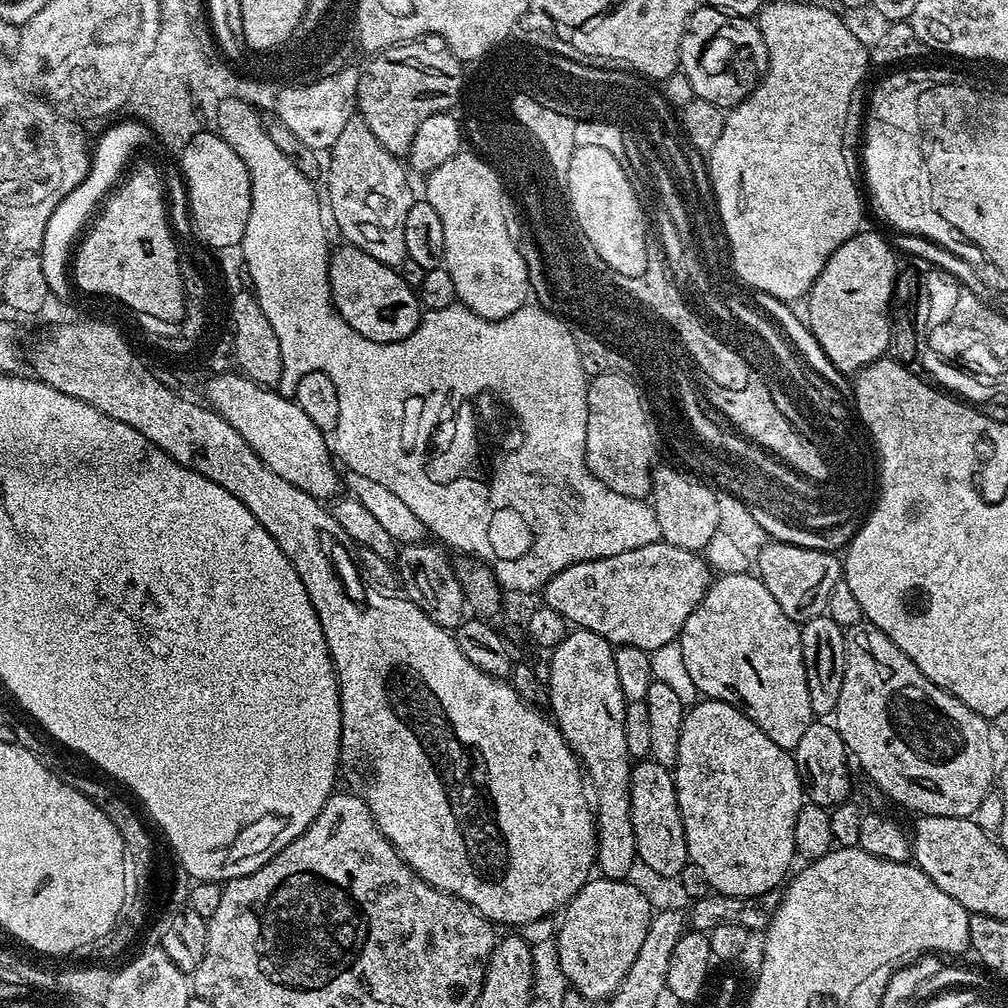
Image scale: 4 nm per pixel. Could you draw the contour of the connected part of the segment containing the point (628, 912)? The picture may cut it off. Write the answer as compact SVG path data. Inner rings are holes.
M589 879L563 909L564 921L559 921L555 937L567 983L589 1002L611 998L630 966L634 966L634 958L638 958L638 950L642 950L642 942L646 942L646 930L653 915L654 909L646 894L627 879Z

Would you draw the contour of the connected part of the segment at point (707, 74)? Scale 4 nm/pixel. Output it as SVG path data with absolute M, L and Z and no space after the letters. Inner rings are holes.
M701 6L686 22L680 43L679 71L690 78L697 100L714 102L714 106L731 110L756 89L767 67L768 51L764 39L749 17Z

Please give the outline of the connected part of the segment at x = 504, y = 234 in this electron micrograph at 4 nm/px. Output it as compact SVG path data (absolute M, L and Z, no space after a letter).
M461 150L454 158L446 158L442 166L427 173L425 180L428 181L424 184L422 196L430 202L430 206L434 206L434 211L438 213L438 219L442 222L442 230L446 233L446 250L442 266L454 282L457 301L482 318L501 320L529 303L528 271L517 237L512 237L512 232L508 229L508 216L504 213L506 185L484 156L469 151Z

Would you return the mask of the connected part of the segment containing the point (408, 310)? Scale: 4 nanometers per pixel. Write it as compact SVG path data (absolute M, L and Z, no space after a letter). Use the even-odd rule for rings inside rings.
M345 243L331 253L328 261L328 285L332 291L332 305L347 324L370 342L393 344L410 334L420 325L422 305L420 297L402 279L391 264L370 258L353 244Z

